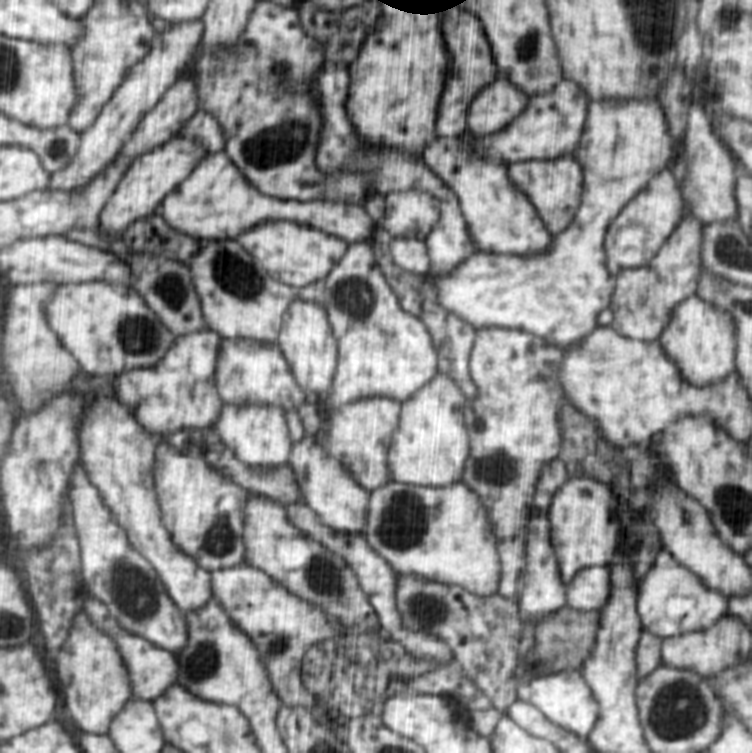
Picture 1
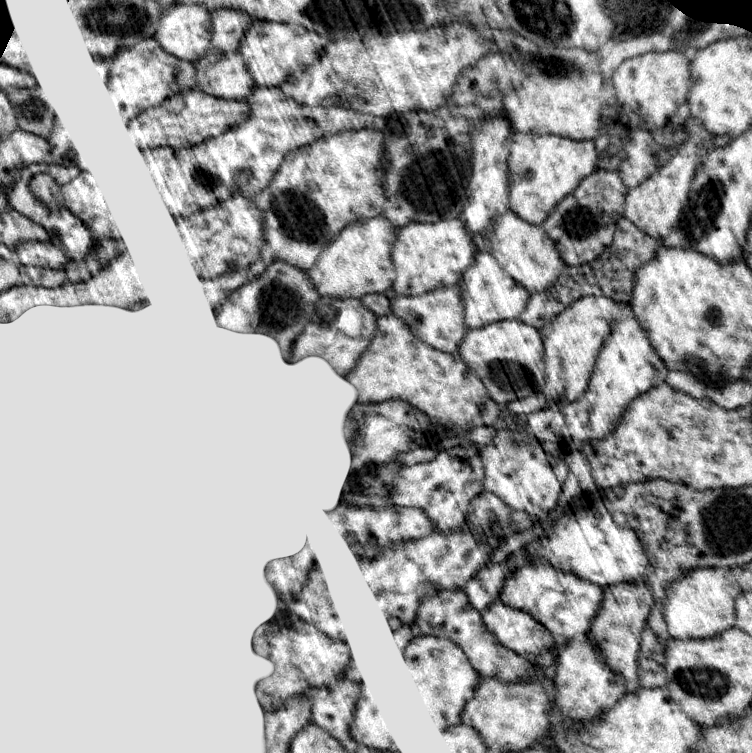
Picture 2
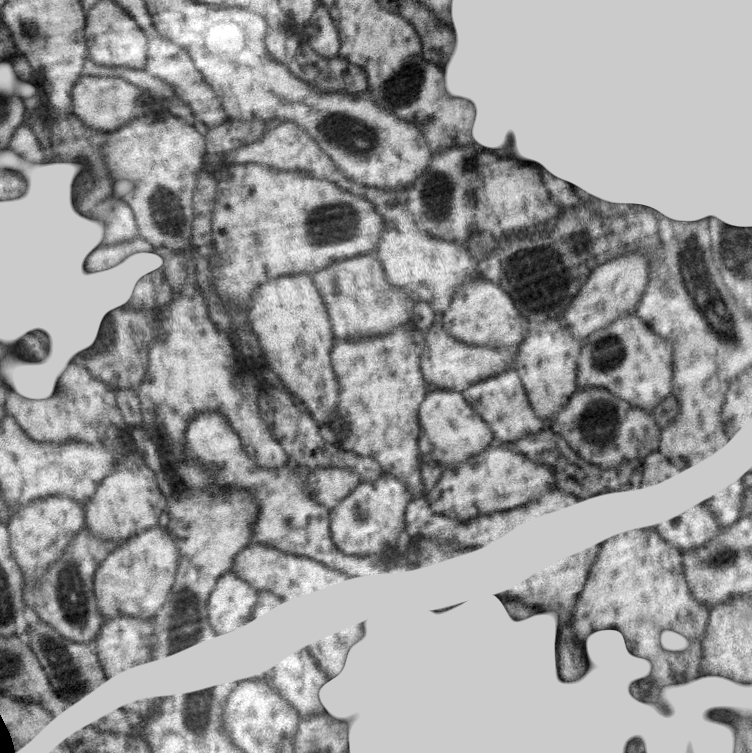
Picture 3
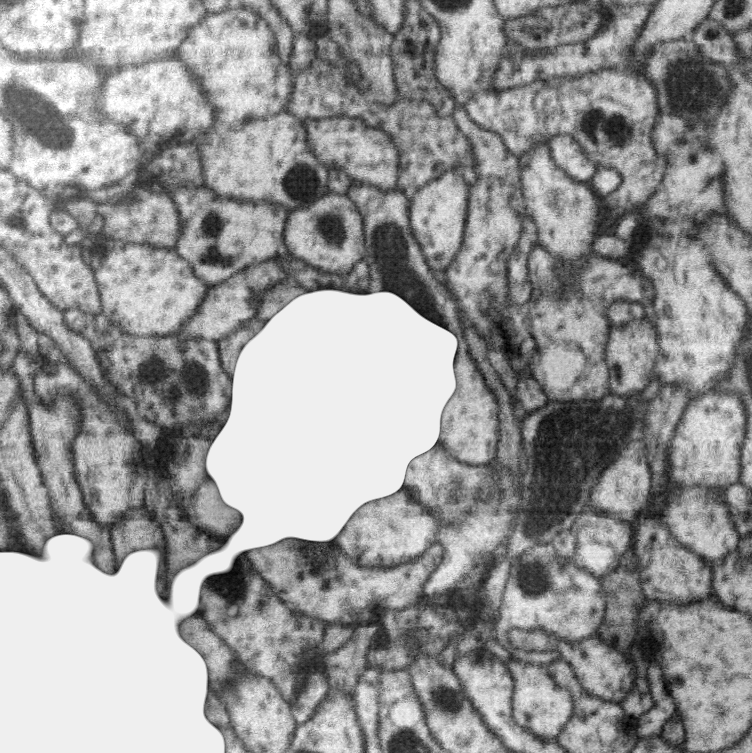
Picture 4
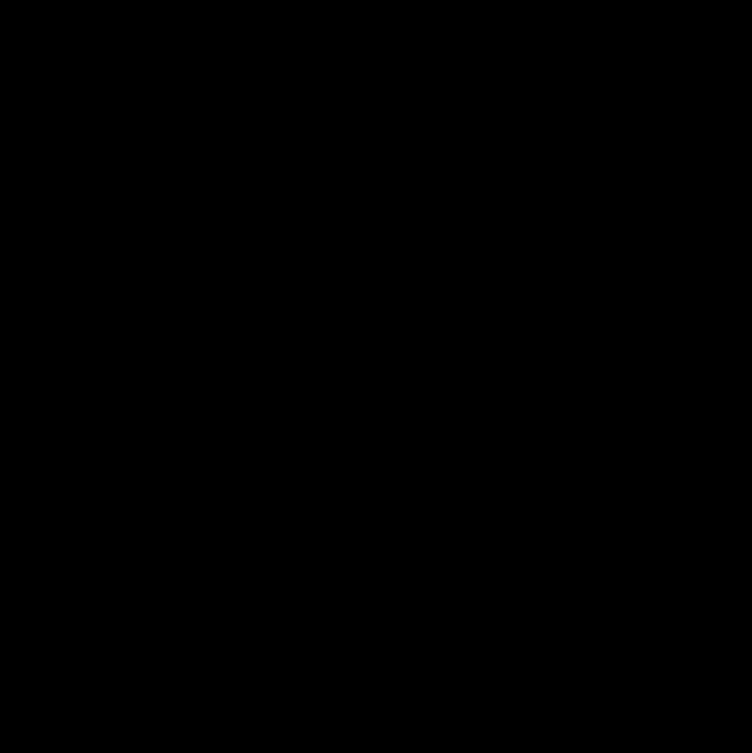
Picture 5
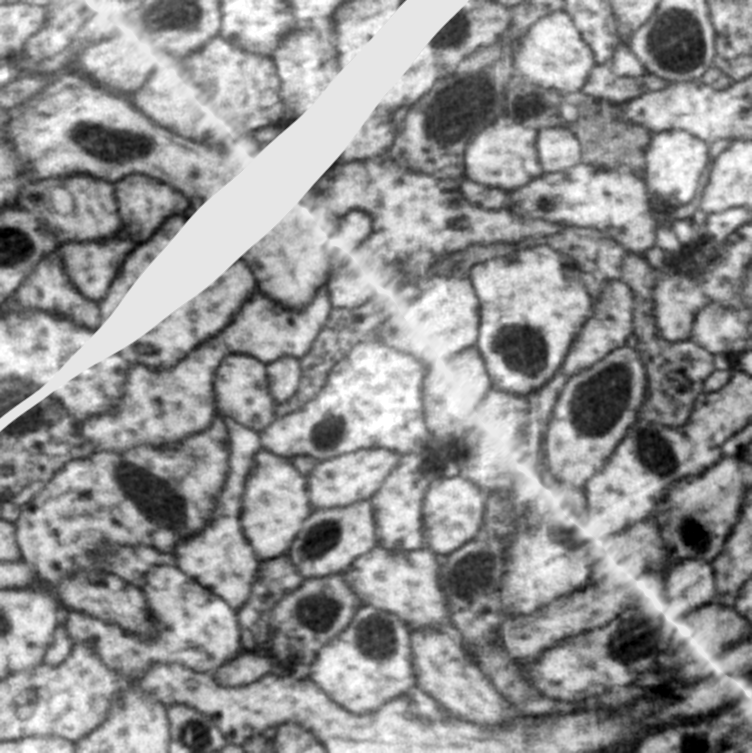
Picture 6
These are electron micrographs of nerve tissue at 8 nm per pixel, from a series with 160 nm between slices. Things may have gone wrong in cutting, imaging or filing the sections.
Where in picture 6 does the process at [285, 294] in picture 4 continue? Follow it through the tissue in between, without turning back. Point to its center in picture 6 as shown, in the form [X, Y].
[332, 537]

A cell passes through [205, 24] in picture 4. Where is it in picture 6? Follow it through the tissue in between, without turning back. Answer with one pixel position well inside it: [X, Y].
[193, 626]

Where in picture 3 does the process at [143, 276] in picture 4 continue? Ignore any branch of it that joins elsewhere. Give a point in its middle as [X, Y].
[625, 356]

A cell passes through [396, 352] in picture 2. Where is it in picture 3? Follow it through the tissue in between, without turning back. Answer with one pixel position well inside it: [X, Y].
[381, 389]

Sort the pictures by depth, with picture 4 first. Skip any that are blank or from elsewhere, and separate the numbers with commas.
4, 2, 3, 6, 1

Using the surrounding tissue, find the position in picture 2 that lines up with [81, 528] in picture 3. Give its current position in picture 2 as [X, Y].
[321, 717]

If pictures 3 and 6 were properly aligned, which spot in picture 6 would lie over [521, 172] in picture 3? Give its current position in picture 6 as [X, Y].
[566, 580]

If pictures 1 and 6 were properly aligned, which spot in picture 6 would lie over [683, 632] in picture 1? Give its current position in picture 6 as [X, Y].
[602, 49]

